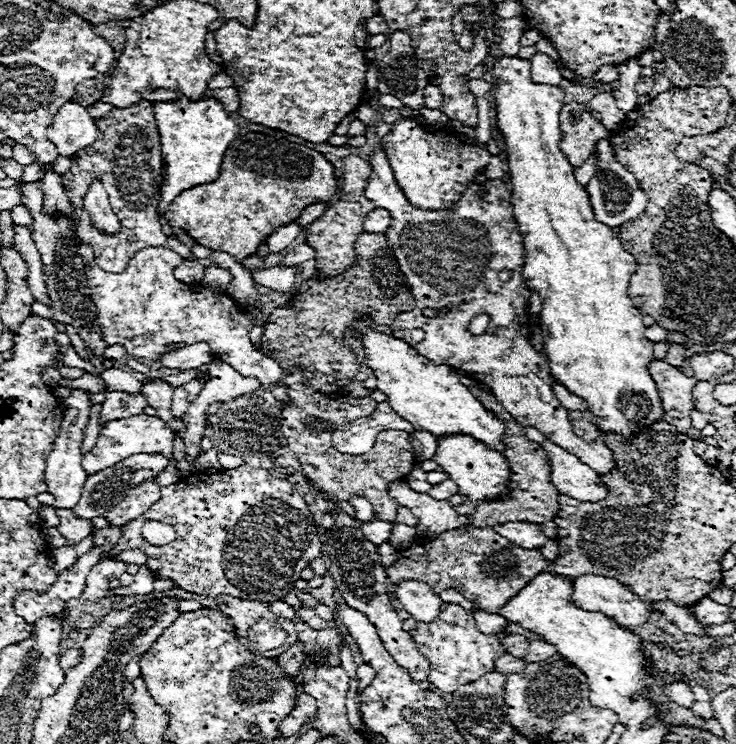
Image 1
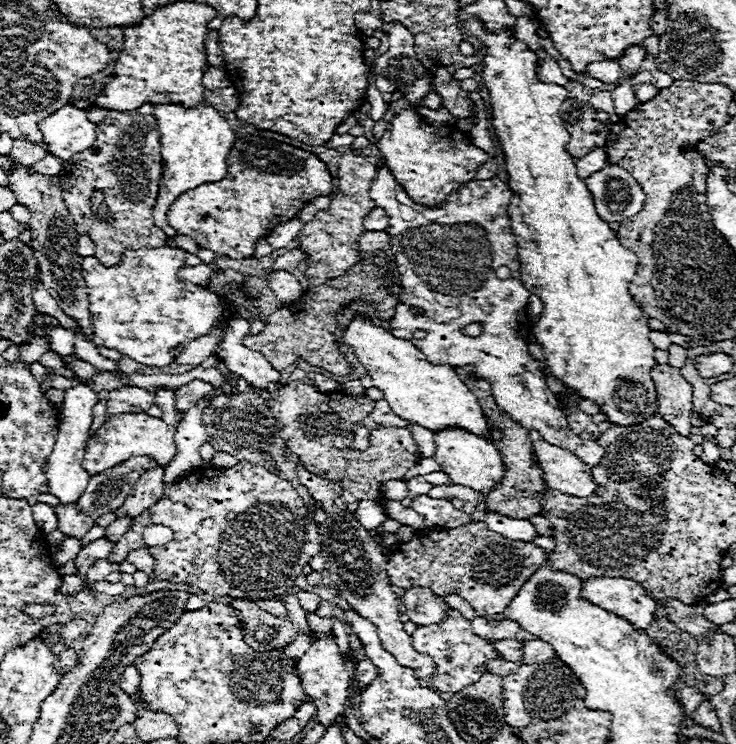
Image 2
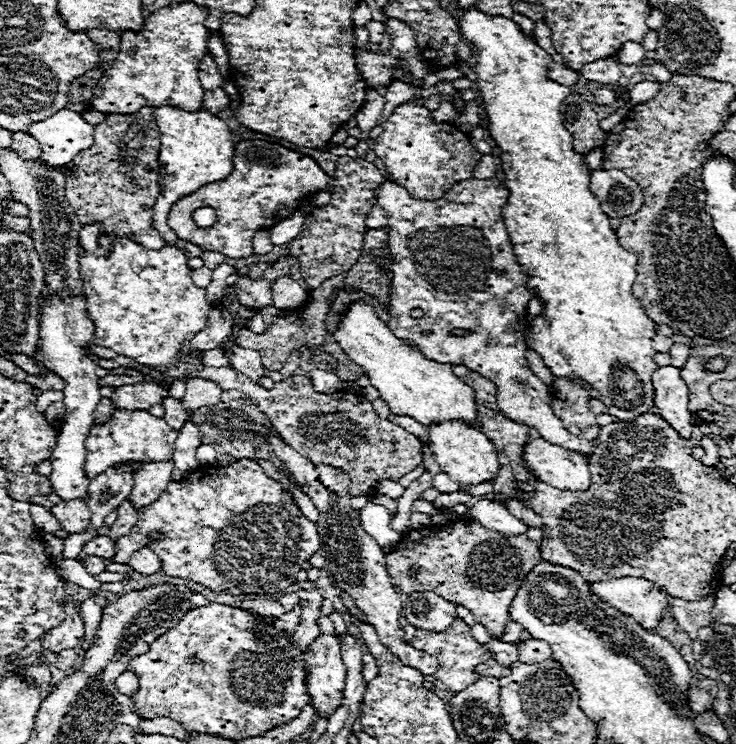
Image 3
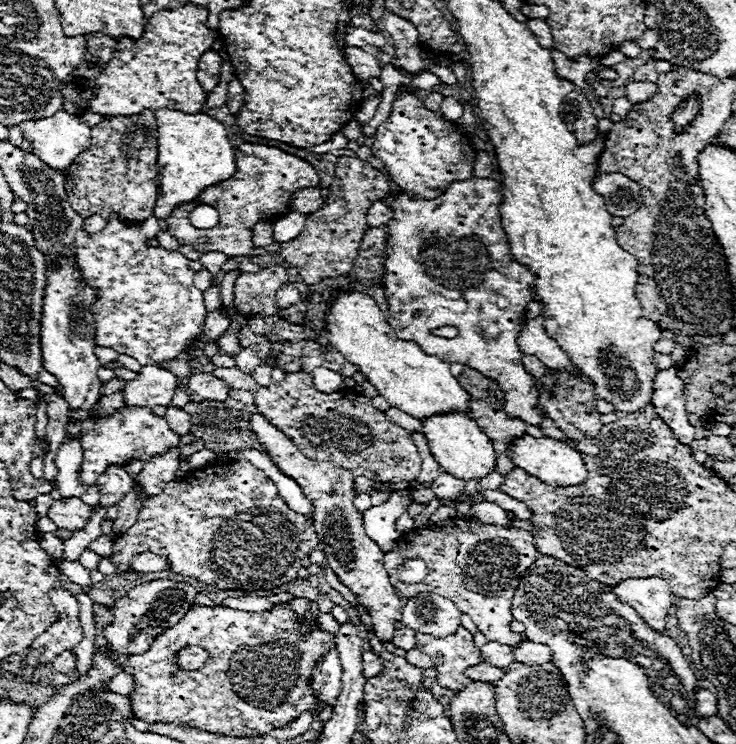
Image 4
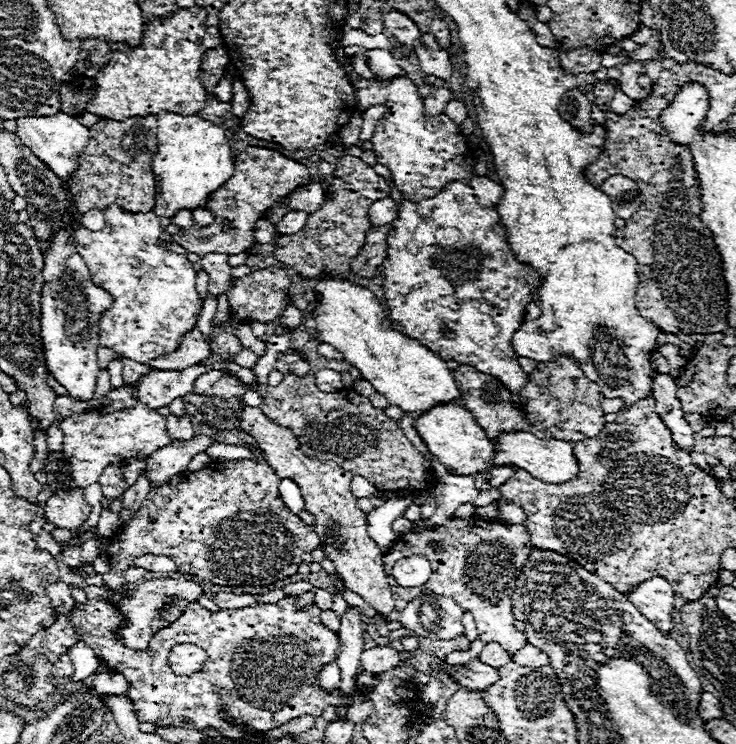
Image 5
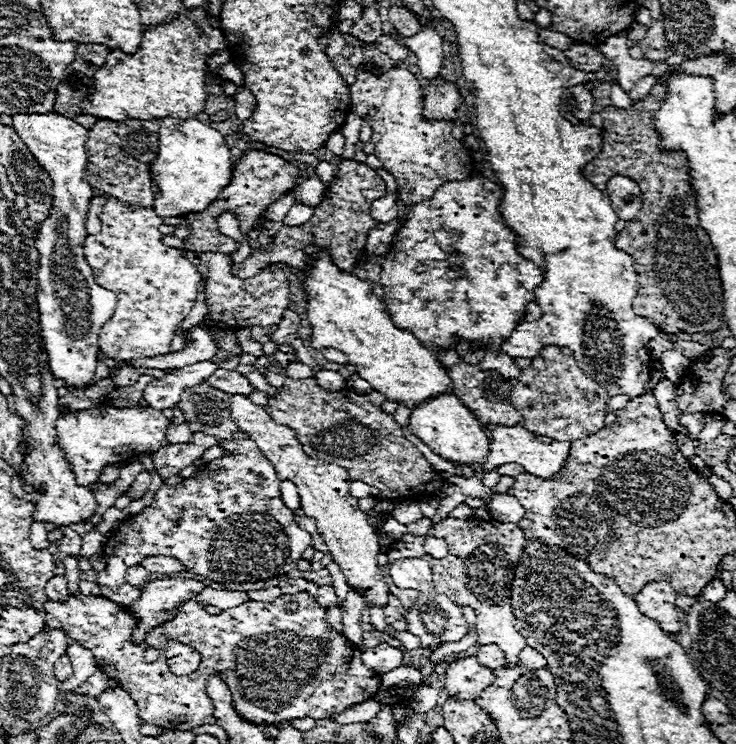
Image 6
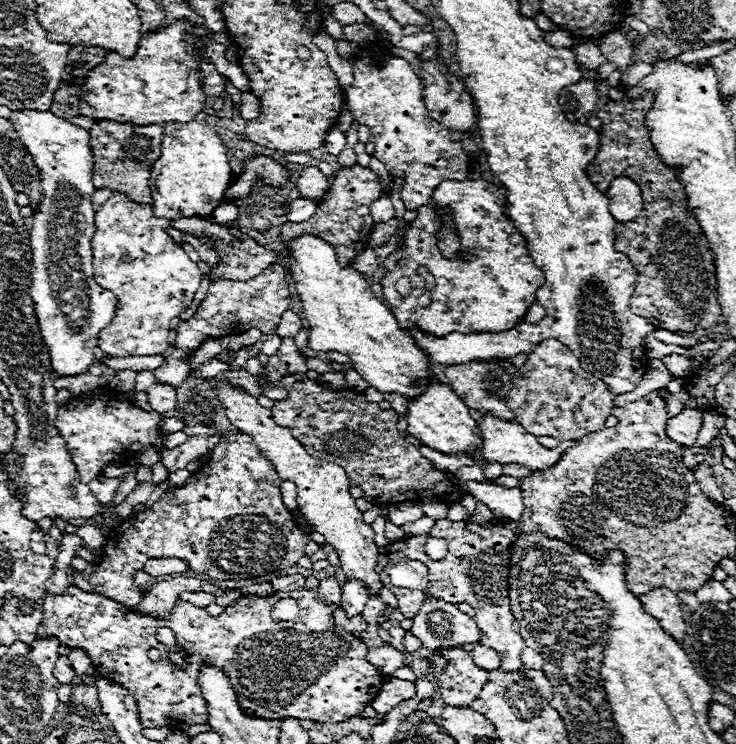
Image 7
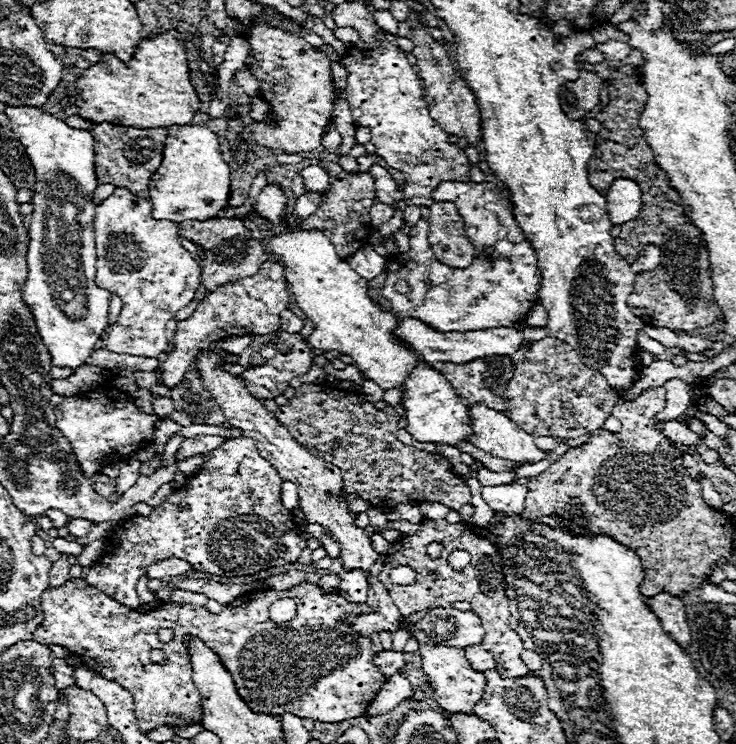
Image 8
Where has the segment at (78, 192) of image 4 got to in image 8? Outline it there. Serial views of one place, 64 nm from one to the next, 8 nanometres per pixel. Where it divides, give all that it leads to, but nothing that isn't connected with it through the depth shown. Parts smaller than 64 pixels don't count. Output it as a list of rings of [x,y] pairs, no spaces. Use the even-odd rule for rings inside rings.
[[[108,122],[96,124],[92,130],[92,136],[96,138],[96,174],[100,178],[100,184],[114,184],[118,188],[126,186],[136,196],[148,198],[148,182],[152,172],[146,164],[160,164],[162,152],[166,144],[168,130],[166,128],[130,128],[130,126],[112,126]]]

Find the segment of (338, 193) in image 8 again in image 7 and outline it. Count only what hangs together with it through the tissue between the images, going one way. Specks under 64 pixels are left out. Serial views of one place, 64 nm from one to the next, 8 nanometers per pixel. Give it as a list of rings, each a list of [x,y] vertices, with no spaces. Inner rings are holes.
[[[358,164],[350,166],[350,168],[342,168],[332,178],[328,192],[322,196],[320,206],[316,208],[316,214],[308,222],[300,222],[300,224],[286,222],[282,228],[280,240],[286,244],[288,240],[292,240],[300,234],[316,234],[334,246],[338,262],[342,266],[350,266],[350,262],[368,244],[368,236],[370,236],[370,230],[374,226],[374,220],[370,218],[370,204],[376,198],[380,198],[380,194],[382,194],[380,180],[370,168],[362,168]]]

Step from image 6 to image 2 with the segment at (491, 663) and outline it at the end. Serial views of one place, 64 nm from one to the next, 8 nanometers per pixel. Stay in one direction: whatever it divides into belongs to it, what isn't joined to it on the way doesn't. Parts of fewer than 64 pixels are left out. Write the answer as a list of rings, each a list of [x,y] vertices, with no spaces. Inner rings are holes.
[[[494,640],[492,646],[496,648],[498,656],[508,662],[520,662],[520,658],[522,658],[522,642],[520,640]]]

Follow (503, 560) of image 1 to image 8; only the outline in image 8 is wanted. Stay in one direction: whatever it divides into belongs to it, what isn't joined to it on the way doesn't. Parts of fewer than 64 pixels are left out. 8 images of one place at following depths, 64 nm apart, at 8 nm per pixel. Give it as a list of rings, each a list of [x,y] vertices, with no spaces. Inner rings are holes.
[[[426,520],[420,530],[412,536],[402,536],[394,546],[392,552],[386,554],[386,564],[382,574],[378,576],[380,582],[384,584],[390,600],[398,606],[400,614],[410,616],[418,610],[424,608],[448,608],[452,602],[464,600],[470,602],[472,610],[476,614],[480,614],[480,620],[484,622],[486,628],[486,636],[484,636],[484,650],[492,652],[496,658],[496,672],[504,678],[524,678],[528,674],[532,674],[526,664],[520,658],[520,652],[524,650],[524,644],[520,640],[520,636],[508,626],[508,618],[510,618],[510,608],[508,608],[508,598],[506,598],[506,590],[504,590],[504,574],[502,574],[502,564],[500,564],[500,556],[498,550],[492,546],[494,538],[486,532],[482,536],[474,534],[470,524],[448,524],[446,520]],[[430,542],[440,542],[442,544],[442,554],[440,558],[430,558],[426,552],[426,546]],[[452,550],[466,550],[472,554],[472,562],[462,570],[462,572],[454,572],[448,566],[446,556]],[[398,566],[410,566],[418,572],[438,572],[440,578],[438,580],[420,580],[416,578],[414,584],[392,584],[390,582],[390,570],[398,568]]]

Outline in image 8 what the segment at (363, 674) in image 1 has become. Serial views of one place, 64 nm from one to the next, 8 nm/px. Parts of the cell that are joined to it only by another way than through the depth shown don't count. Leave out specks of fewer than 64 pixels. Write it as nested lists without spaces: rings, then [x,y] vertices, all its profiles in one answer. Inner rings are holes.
[[[384,650],[376,654],[376,664],[380,666],[380,672],[386,676],[392,672],[398,672],[406,662],[404,662],[404,652],[394,652],[394,650]]]

